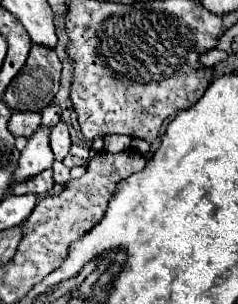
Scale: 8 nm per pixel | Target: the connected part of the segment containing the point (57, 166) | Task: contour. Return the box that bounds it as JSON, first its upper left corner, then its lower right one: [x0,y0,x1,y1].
[53,161,71,185]

